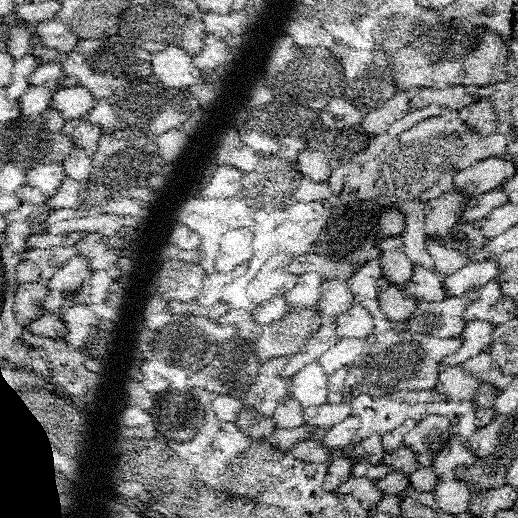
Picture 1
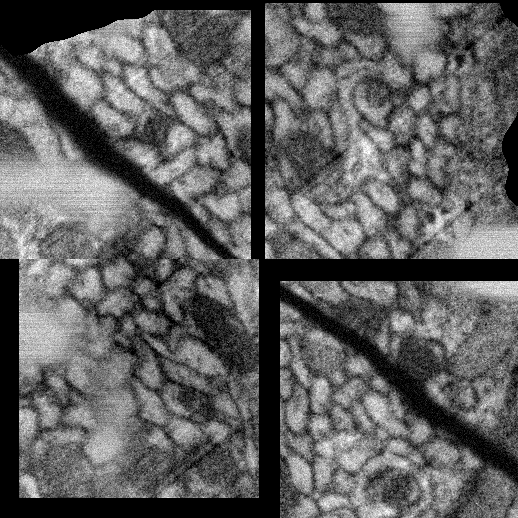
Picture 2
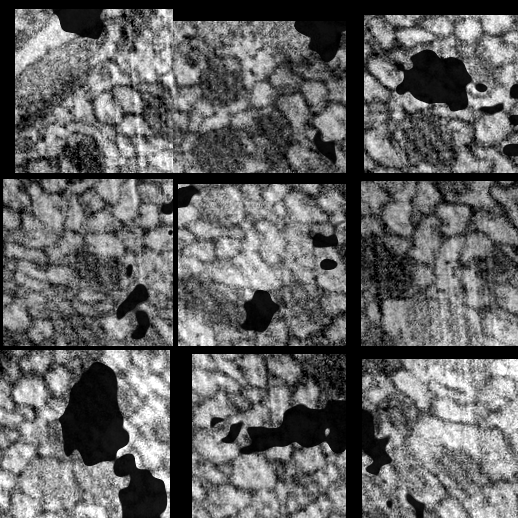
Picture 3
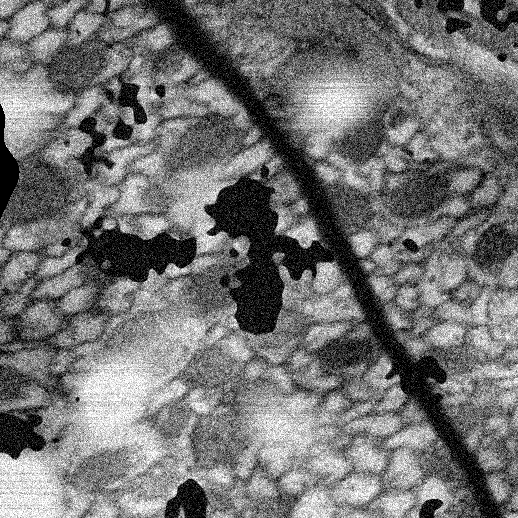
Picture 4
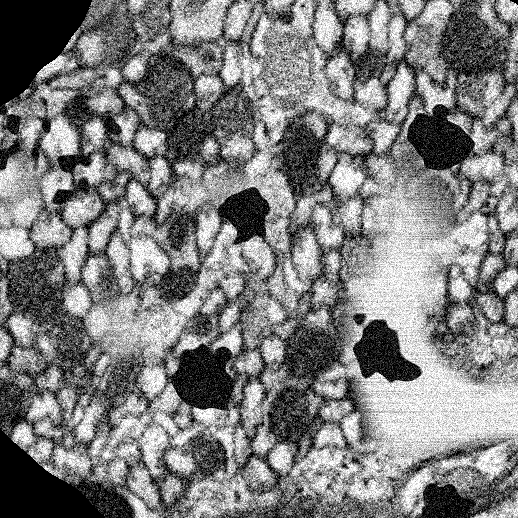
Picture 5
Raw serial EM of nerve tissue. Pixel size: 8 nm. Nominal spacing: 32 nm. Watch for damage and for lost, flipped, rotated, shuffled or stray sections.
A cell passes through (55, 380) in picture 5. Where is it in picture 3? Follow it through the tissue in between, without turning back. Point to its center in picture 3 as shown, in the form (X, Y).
(41, 332)

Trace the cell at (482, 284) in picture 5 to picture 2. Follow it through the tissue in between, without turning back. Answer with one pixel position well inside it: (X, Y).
(397, 159)

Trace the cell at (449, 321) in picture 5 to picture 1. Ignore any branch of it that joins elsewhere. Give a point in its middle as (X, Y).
(311, 450)

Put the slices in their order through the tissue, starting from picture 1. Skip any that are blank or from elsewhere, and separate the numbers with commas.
1, 2, 3, 4, 5

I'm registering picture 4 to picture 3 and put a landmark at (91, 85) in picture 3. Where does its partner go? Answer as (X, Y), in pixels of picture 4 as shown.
(504, 173)

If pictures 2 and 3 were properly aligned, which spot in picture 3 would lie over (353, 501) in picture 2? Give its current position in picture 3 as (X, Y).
(72, 196)

